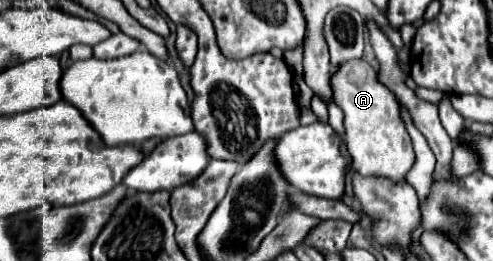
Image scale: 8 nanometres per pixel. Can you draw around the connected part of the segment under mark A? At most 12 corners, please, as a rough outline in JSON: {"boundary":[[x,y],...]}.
{"boundary":[[363,58],[331,74],[353,168],[403,180],[415,154]]}

